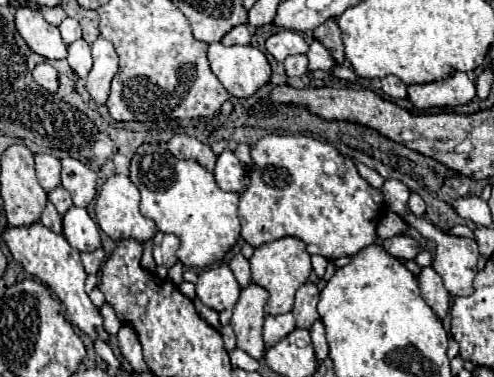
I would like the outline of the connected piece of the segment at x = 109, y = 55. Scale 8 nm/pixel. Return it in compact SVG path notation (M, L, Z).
M99 35L91 45L93 49L93 69L87 75L87 89L97 105L105 103L109 97L109 85L119 69L119 57L111 41Z

